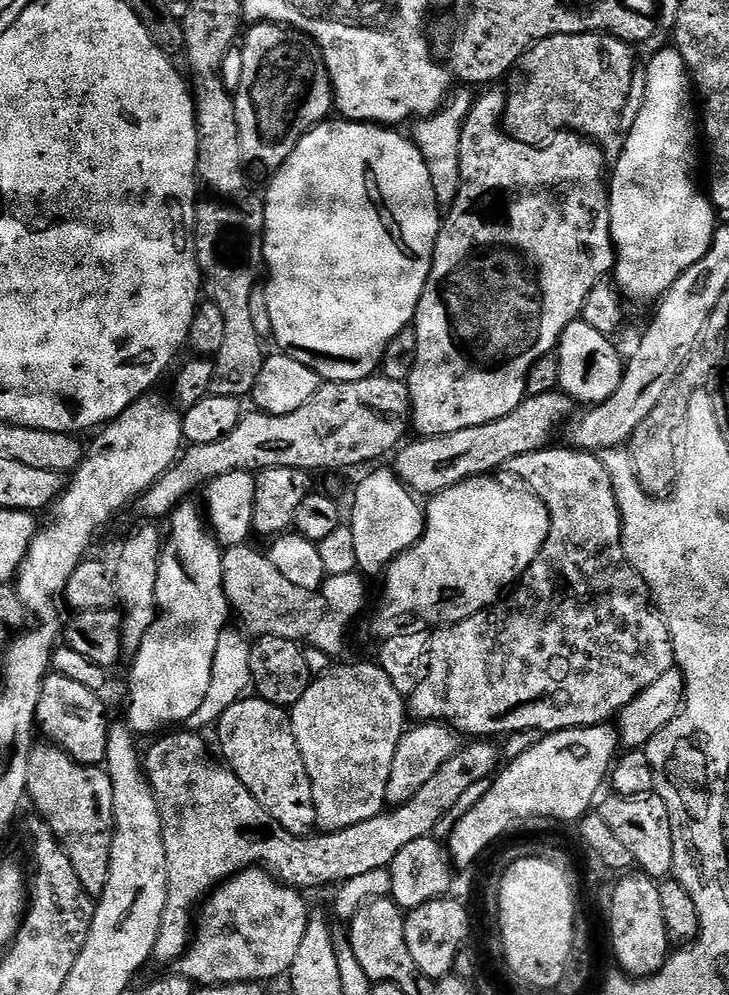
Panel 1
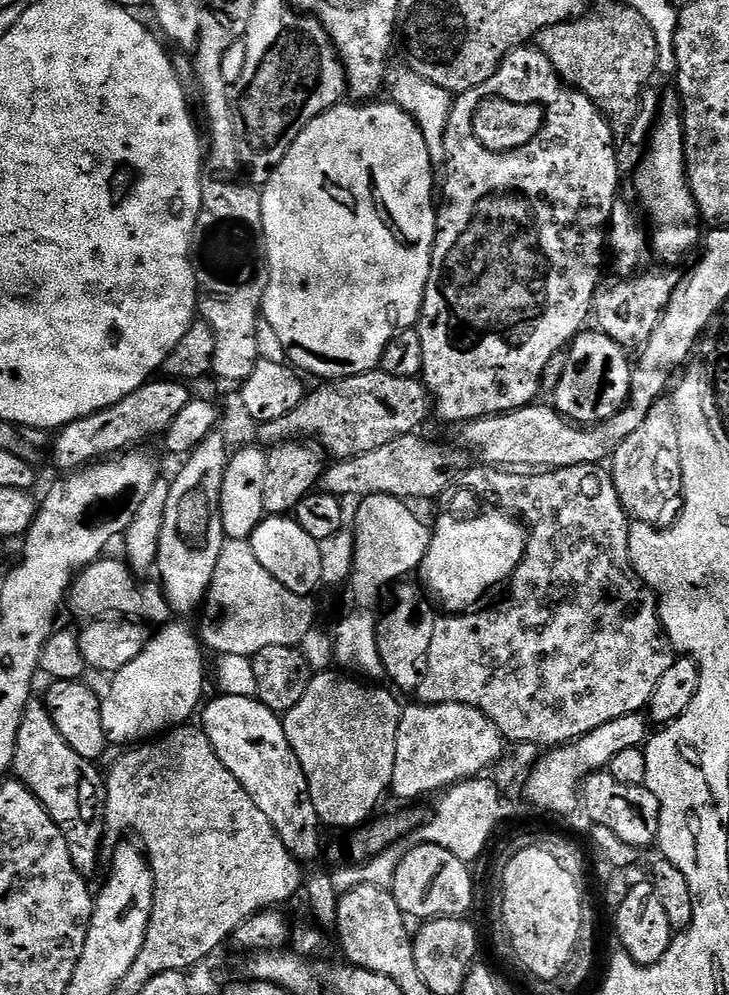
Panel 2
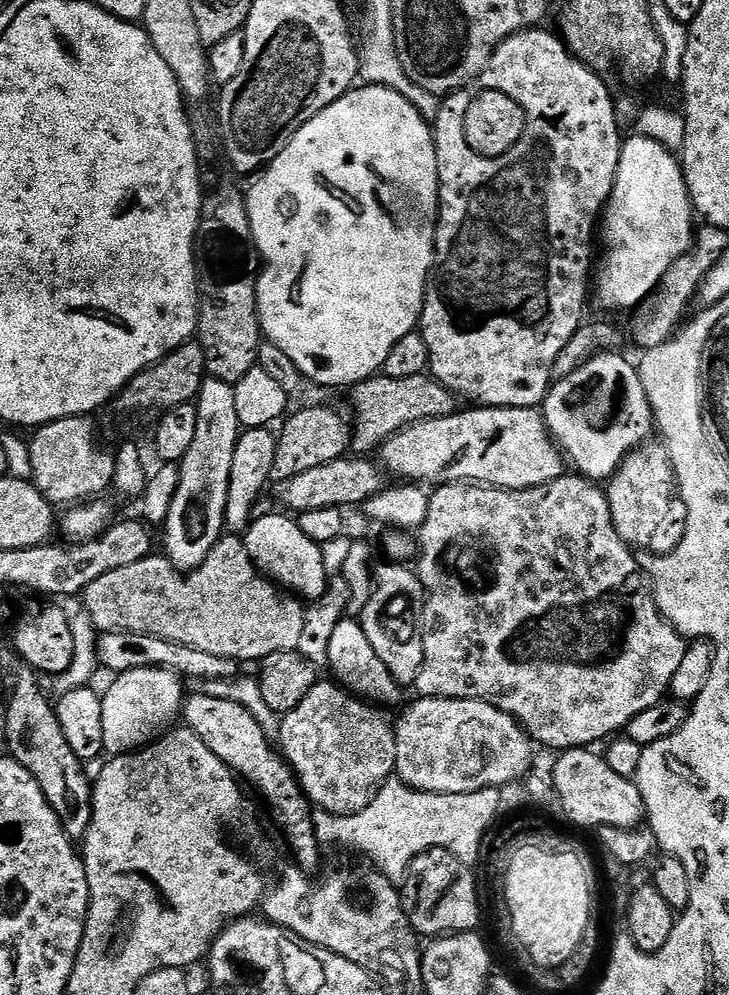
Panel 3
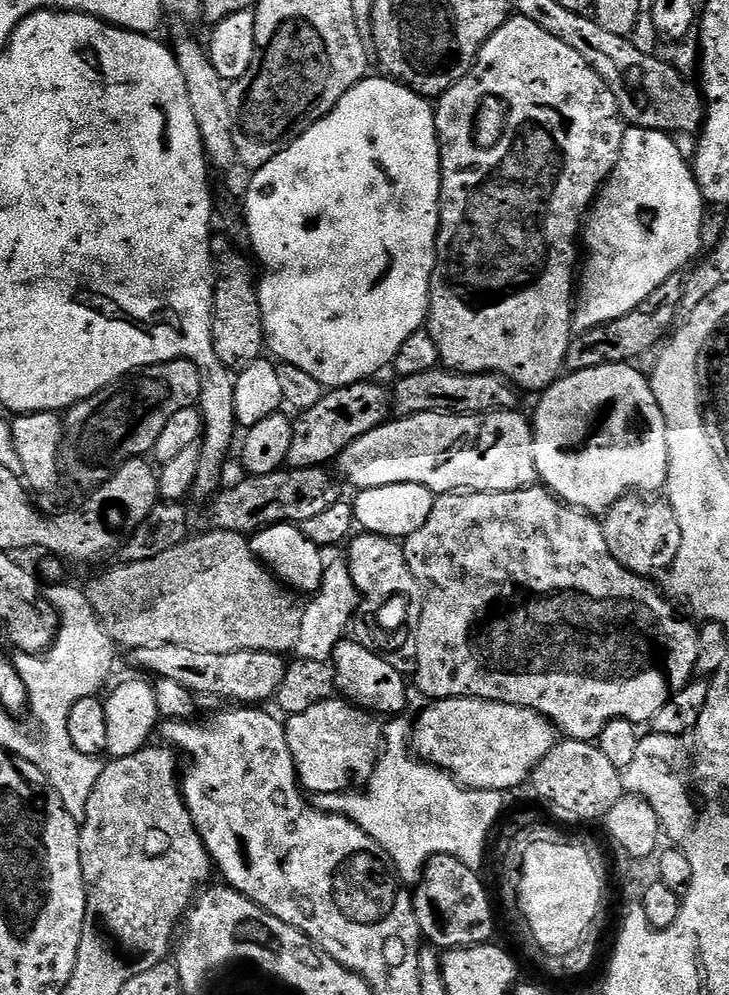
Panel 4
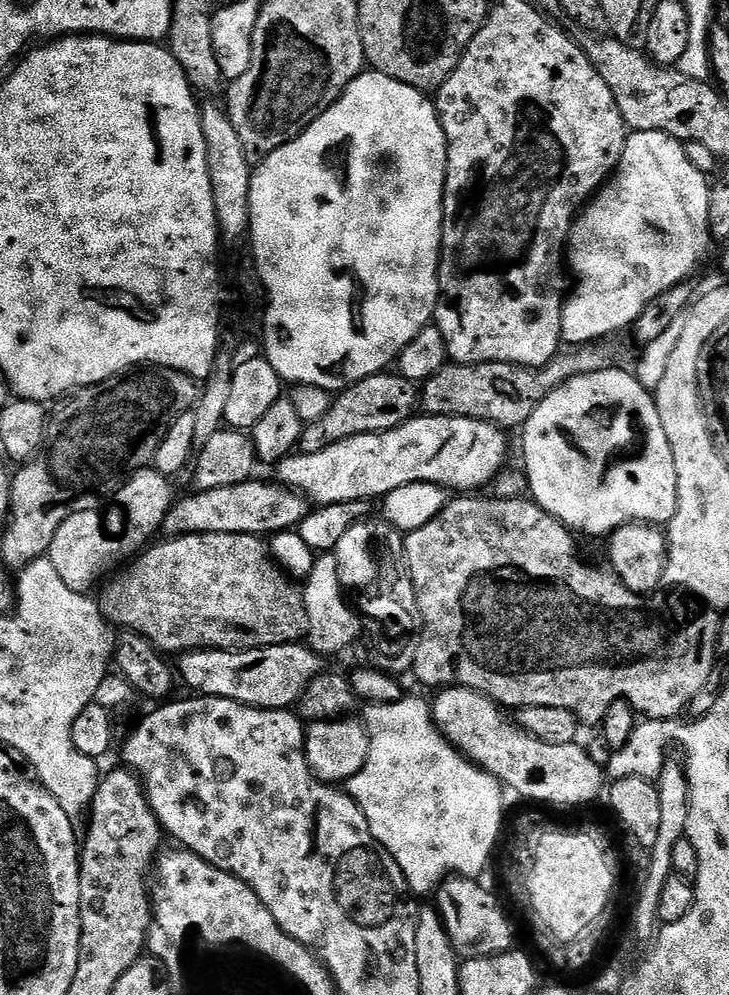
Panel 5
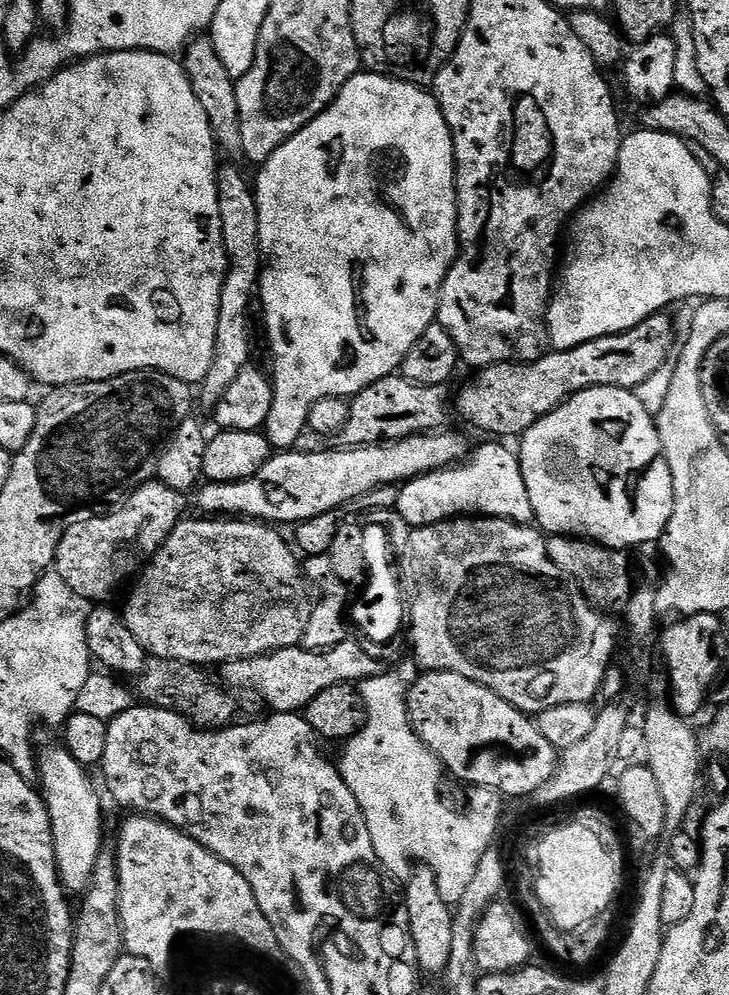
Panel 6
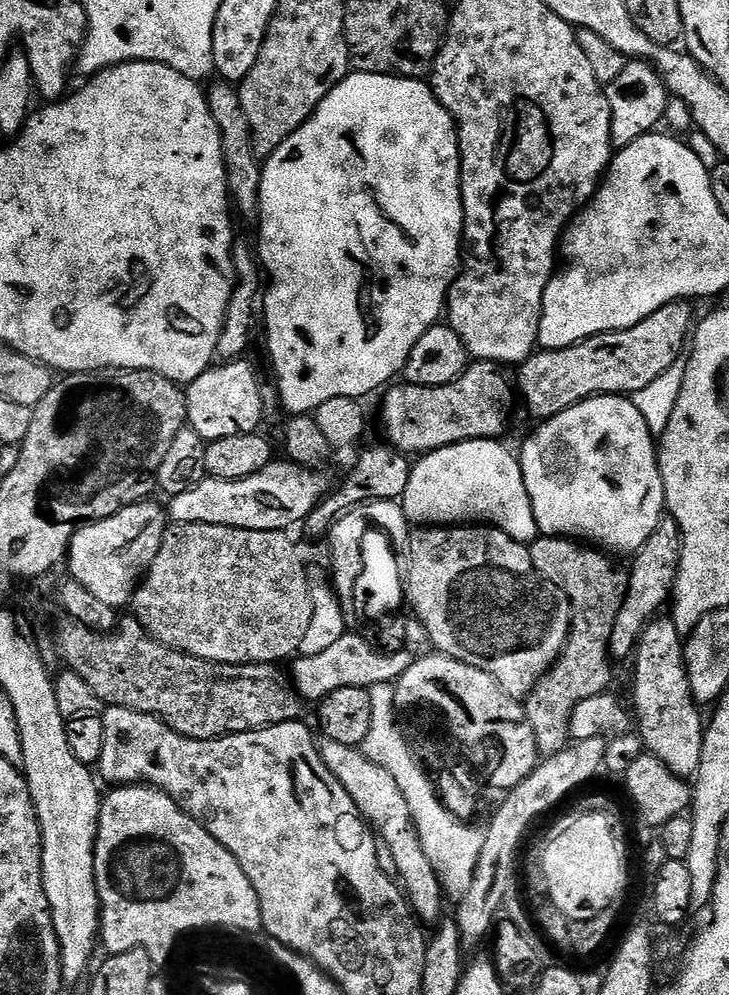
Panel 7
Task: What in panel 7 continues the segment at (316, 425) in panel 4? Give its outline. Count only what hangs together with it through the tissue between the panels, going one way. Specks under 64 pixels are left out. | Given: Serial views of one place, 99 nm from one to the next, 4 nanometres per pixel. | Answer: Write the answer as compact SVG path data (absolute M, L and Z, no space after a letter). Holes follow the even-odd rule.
M478 360L469 363L462 375L446 386L423 388L407 382L393 383L383 393L384 401L380 404L383 439L405 454L436 452L467 440L500 440L508 428L512 396L514 400L509 377L507 380L500 372L503 371L488 360Z

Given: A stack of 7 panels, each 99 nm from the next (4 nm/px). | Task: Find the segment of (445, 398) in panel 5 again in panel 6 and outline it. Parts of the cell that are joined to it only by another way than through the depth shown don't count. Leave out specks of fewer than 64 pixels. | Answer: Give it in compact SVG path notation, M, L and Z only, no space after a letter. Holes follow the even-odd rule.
M657 314L646 318L638 326L625 332L615 332L602 338L594 338L582 342L582 346L574 346L570 350L548 350L536 360L527 362L509 362L507 364L492 364L489 368L479 369L473 380L468 380L460 388L460 393L454 396L454 412L461 416L468 424L489 432L489 437L504 438L500 436L523 437L525 432L534 426L546 414L562 406L571 396L582 390L610 386L611 388L636 389L640 383L650 378L659 367L666 362L676 342L673 328L673 317L668 314Z

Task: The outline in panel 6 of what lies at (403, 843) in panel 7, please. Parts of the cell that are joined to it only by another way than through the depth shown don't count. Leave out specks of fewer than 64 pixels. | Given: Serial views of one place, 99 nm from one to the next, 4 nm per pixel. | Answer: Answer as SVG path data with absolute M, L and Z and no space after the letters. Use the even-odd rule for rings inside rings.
M417 863L408 879L403 881L404 905L410 918L410 938L414 938L416 963L423 975L439 977L450 962L450 942L454 939L454 922L452 921L453 905L442 898L438 890L438 878L430 866Z

